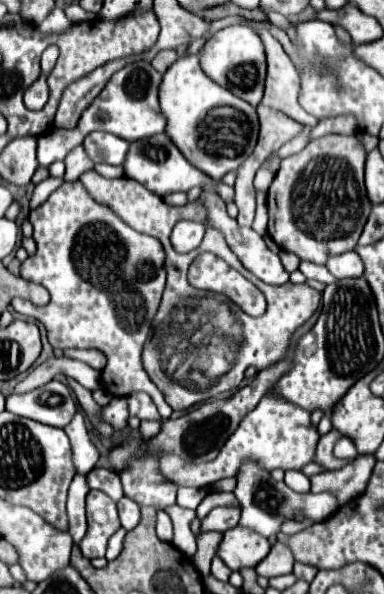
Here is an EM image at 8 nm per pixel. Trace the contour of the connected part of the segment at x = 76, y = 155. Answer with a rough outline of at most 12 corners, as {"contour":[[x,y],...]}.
{"contour":[[81,145],[65,157],[65,181],[77,181],[93,169]]}

